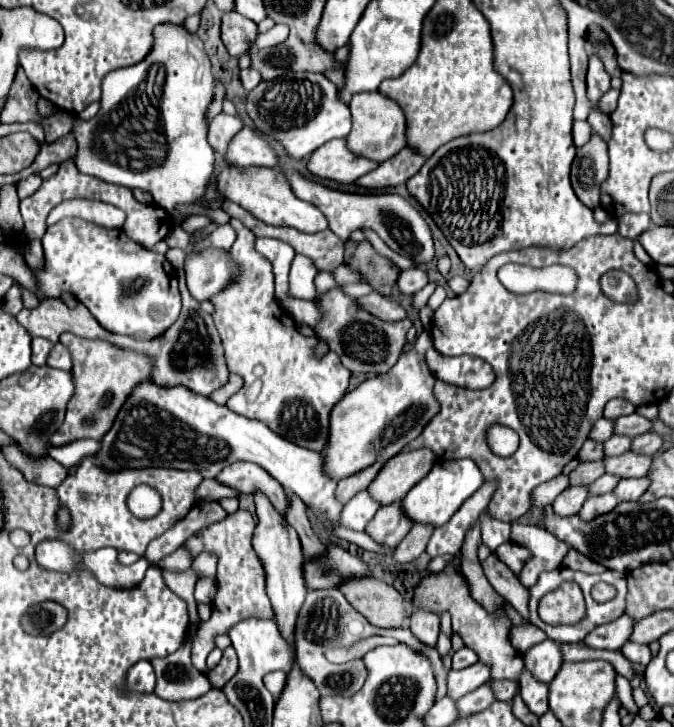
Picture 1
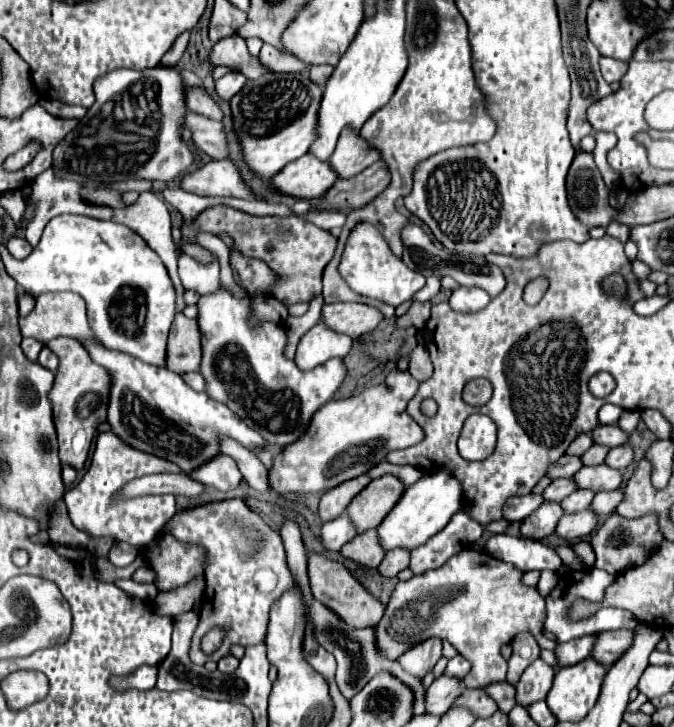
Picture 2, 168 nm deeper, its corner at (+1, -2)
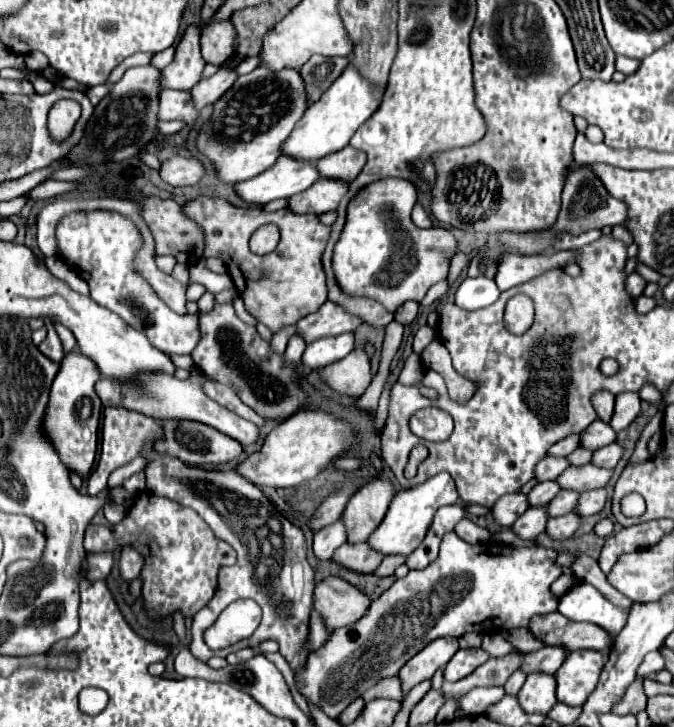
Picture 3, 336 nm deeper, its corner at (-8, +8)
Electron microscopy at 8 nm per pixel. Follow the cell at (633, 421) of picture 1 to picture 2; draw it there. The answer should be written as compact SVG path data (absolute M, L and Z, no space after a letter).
M599 425L591 437L595 443L603 443L605 447L619 447L629 441L629 433L625 433L619 425Z

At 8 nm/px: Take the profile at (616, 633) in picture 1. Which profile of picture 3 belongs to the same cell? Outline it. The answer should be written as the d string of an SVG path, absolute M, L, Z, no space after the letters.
M542 647L538 651L530 651L524 655L520 671L530 673L550 673L554 675L564 661L564 651L560 647Z

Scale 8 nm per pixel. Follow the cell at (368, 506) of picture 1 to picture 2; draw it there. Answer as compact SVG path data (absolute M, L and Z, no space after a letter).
M343 513L341 517L329 521L323 525L321 529L321 539L323 539L323 545L331 551L339 551L347 541L351 541L357 533L357 527L355 523L351 521L351 517L347 513Z

